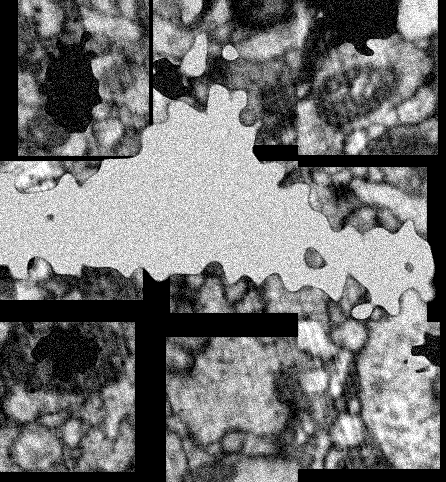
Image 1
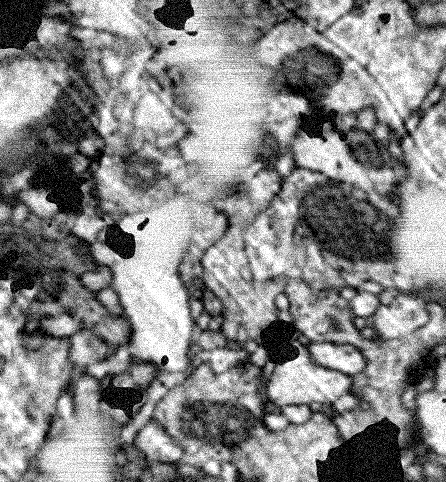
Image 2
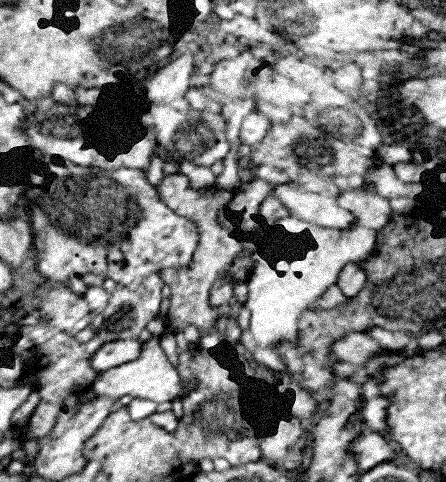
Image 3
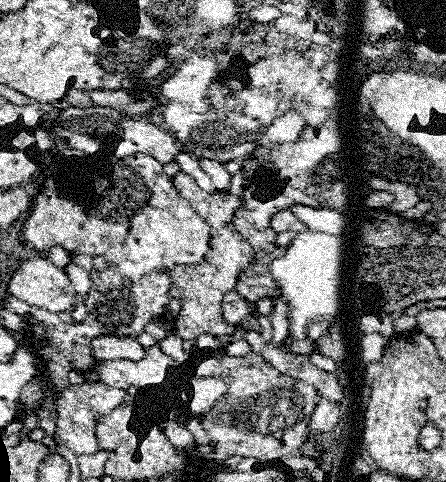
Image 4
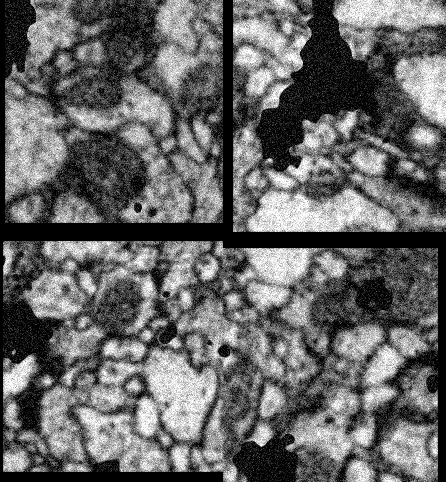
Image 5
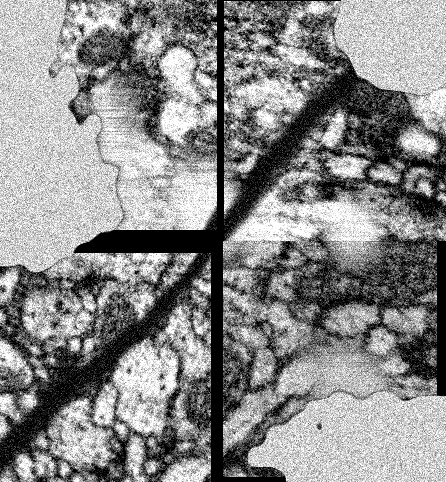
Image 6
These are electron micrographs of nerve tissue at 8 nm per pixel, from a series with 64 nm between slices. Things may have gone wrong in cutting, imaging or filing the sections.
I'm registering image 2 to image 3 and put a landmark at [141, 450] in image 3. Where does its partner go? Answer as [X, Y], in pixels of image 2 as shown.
[294, 456]

